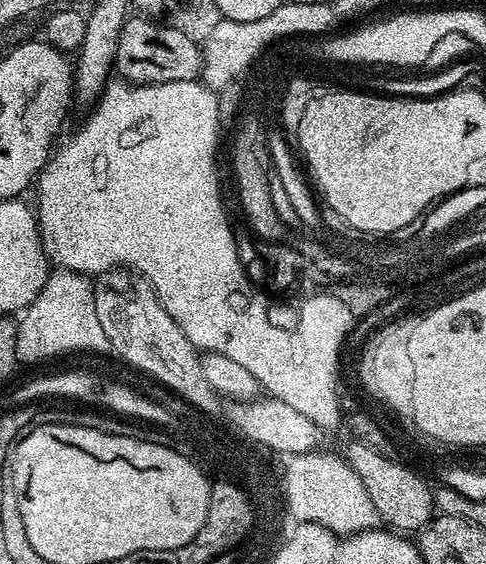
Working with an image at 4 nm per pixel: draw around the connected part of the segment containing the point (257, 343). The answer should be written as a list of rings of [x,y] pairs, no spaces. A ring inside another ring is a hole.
[[[127,82],[109,83],[93,107],[88,116],[88,124],[84,124],[64,145],[53,151],[48,157],[48,163],[40,172],[34,184],[36,192],[36,204],[34,211],[40,225],[40,241],[44,243],[44,253],[48,255],[49,261],[56,268],[65,268],[71,272],[83,272],[85,276],[92,278],[102,272],[115,269],[117,266],[127,266],[135,270],[141,276],[146,277],[154,286],[166,314],[174,318],[176,325],[184,332],[184,337],[189,340],[195,348],[204,352],[217,352],[226,358],[234,358],[238,366],[246,366],[250,374],[259,382],[261,389],[269,396],[286,402],[286,406],[294,406],[298,414],[306,414],[310,422],[318,420],[321,424],[330,424],[335,427],[333,420],[336,419],[336,397],[333,391],[333,371],[336,361],[336,348],[344,335],[344,328],[348,326],[348,312],[339,308],[335,300],[318,299],[308,300],[303,310],[302,326],[298,334],[292,334],[288,330],[278,330],[271,327],[265,319],[266,309],[262,308],[262,298],[251,278],[248,277],[245,261],[240,261],[240,252],[236,249],[236,240],[232,237],[233,225],[221,215],[220,205],[216,204],[216,190],[214,186],[204,186],[212,180],[212,176],[204,176],[204,132],[208,132],[208,126],[214,122],[214,108],[212,108],[212,96],[204,90],[192,87],[191,84],[137,84],[135,86]]]

